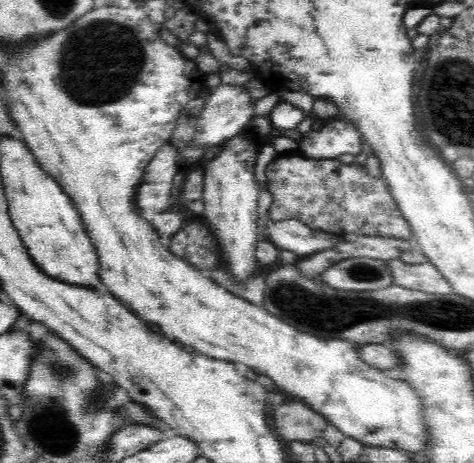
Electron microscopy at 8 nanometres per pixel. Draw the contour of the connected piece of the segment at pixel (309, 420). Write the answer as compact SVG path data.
M297 401L281 404L272 412L275 434L291 441L314 441L329 423L319 413Z

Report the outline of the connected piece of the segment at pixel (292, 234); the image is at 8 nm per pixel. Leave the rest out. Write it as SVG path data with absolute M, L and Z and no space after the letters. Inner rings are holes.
M260 184L258 190L259 199L256 211L259 233L280 250L292 250L303 257L332 248L344 241L342 237L310 228L294 219L273 221L269 217L269 208L273 201L272 194Z

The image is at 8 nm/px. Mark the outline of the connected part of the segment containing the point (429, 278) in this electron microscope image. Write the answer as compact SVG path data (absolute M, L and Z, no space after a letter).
M396 258L386 261L386 265L392 273L394 285L432 294L447 295L453 292L450 284L430 260L427 263L409 264Z

